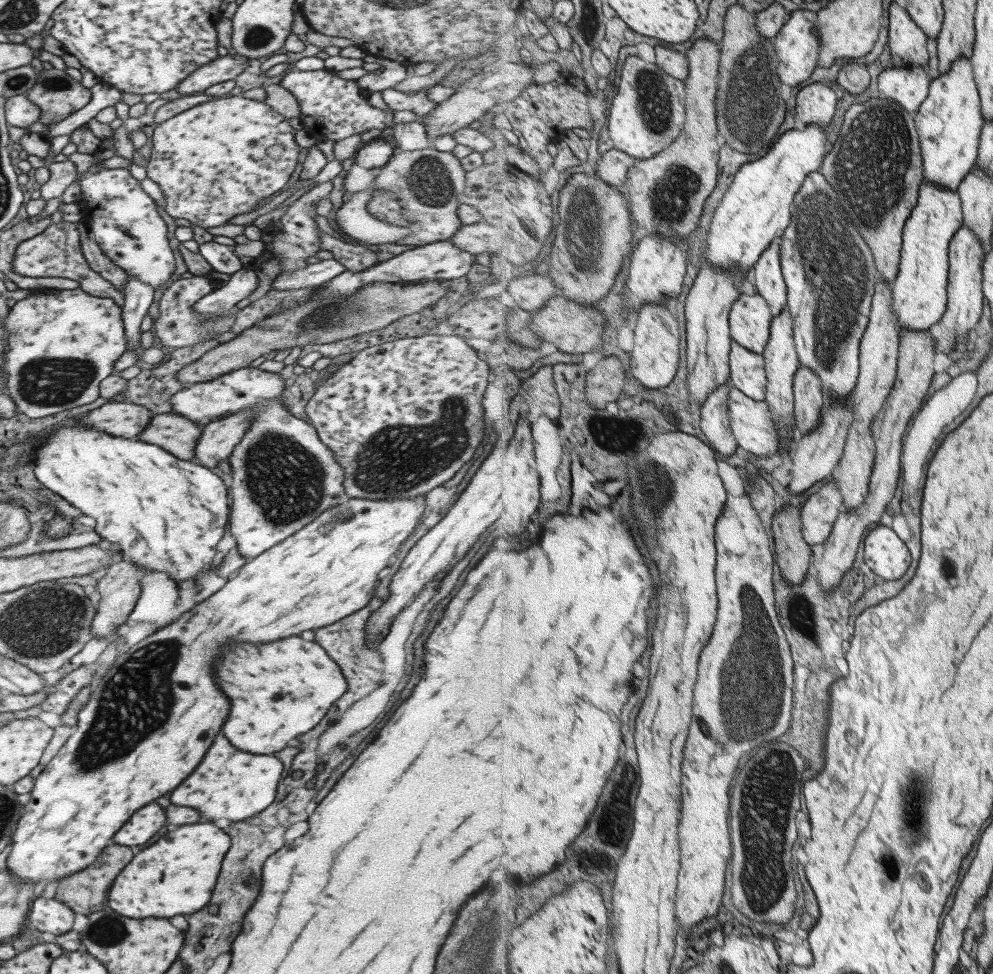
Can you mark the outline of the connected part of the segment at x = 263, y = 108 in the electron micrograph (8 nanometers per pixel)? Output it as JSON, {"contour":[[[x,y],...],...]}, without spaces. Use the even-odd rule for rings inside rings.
{"contour":[[[241,95],[212,99],[190,107],[187,110],[183,110],[179,114],[159,123],[155,129],[153,129],[152,148],[146,167],[146,180],[148,181],[148,184],[150,182],[155,182],[155,187],[152,189],[153,192],[161,190],[161,194],[163,194],[163,198],[165,198],[163,206],[163,208],[165,208],[165,213],[173,218],[173,220],[177,218],[184,219],[203,229],[223,226],[229,224],[229,220],[236,215],[249,212],[249,210],[252,209],[253,204],[279,191],[289,180],[293,169],[297,164],[297,158],[299,156],[299,151],[301,150],[301,147],[294,141],[294,131],[295,130],[291,124],[289,124],[288,119],[281,116],[278,112],[275,112],[270,106],[267,106],[263,102],[249,100]]]}

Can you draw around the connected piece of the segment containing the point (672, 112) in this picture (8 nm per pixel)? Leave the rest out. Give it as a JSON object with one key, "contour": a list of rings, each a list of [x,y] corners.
{"contour":[[[630,55],[622,66],[617,93],[610,96],[610,117],[606,127],[613,146],[633,158],[649,159],[669,149],[681,136],[686,123],[686,84],[665,73],[655,63]]]}

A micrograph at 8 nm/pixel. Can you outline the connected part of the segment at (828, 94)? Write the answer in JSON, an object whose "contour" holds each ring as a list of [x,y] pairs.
{"contour":[[[813,83],[801,89],[796,97],[797,114],[803,120],[803,126],[819,125],[827,128],[837,115],[839,95],[822,83]]]}

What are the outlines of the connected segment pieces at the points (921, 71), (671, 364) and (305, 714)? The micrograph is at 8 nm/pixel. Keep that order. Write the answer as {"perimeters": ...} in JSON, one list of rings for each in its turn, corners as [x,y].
{"perimeters":[[[[927,66],[891,67],[879,75],[879,93],[904,106],[909,112],[917,113],[928,100],[933,79]]],[[[663,304],[643,305],[638,312],[634,343],[630,354],[629,375],[639,388],[657,389],[669,386],[681,366],[681,324],[679,318]]],[[[299,636],[281,638],[277,642],[267,644],[237,644],[227,646],[221,658],[215,662],[215,682],[221,692],[229,698],[229,714],[221,732],[237,750],[251,754],[273,754],[287,746],[287,742],[307,730],[311,730],[329,710],[329,706],[337,701],[346,690],[347,683],[331,658],[317,642],[307,642]]]]}

